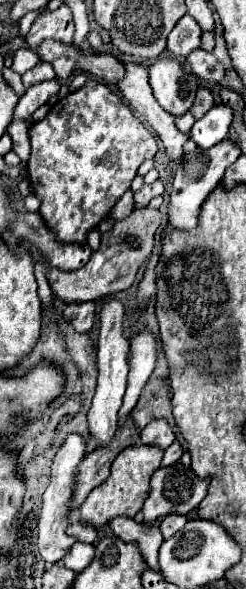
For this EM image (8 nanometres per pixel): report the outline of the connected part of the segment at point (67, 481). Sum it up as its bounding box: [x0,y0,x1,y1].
[38,434,84,566]

